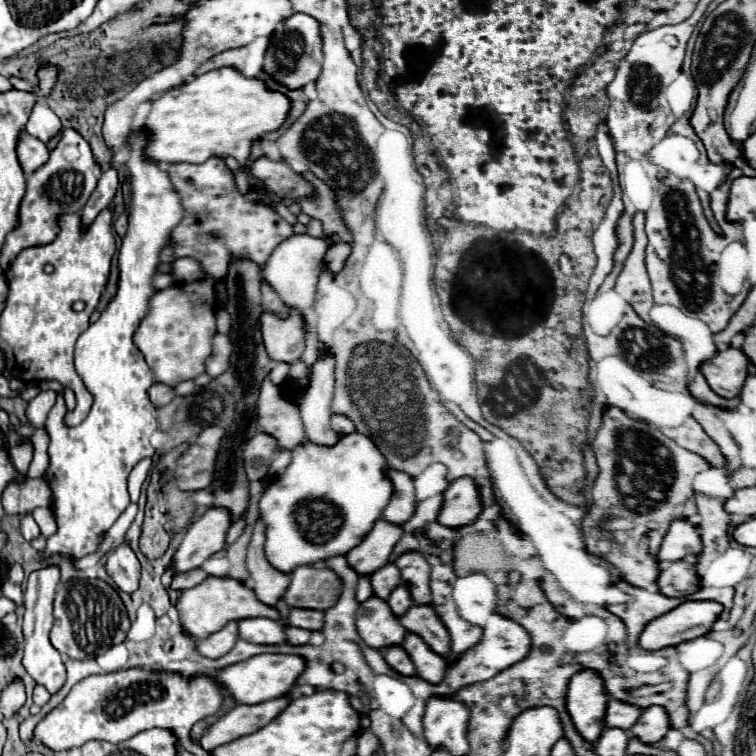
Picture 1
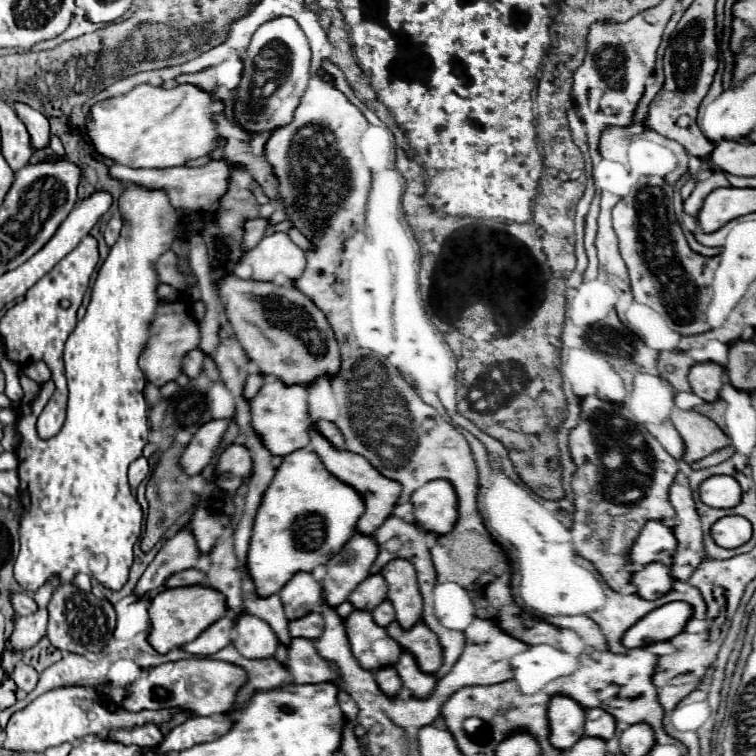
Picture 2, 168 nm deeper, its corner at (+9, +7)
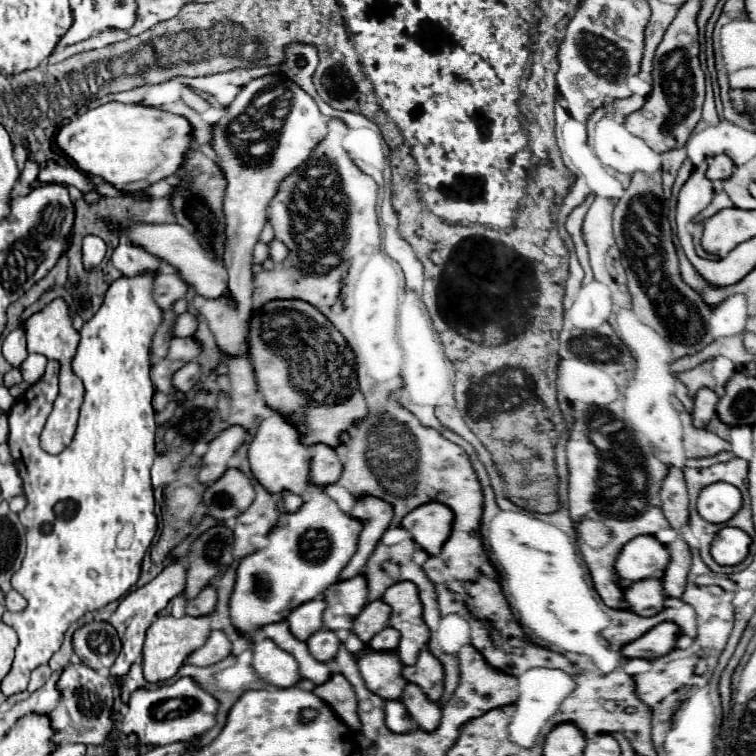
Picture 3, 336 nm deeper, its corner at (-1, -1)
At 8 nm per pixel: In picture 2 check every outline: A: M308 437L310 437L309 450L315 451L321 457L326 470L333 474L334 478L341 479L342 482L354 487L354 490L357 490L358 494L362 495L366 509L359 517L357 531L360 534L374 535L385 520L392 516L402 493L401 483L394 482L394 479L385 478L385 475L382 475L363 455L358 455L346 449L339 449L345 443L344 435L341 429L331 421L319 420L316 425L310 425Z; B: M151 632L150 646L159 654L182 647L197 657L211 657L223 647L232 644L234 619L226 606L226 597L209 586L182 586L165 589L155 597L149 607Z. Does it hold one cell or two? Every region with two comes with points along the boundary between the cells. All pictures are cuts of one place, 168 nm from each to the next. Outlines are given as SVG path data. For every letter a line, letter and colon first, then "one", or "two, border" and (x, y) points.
A: two, border (315, 425), (328, 441), (338, 449)
B: two, border (229, 615), (224, 615), (215, 620), (182, 647)

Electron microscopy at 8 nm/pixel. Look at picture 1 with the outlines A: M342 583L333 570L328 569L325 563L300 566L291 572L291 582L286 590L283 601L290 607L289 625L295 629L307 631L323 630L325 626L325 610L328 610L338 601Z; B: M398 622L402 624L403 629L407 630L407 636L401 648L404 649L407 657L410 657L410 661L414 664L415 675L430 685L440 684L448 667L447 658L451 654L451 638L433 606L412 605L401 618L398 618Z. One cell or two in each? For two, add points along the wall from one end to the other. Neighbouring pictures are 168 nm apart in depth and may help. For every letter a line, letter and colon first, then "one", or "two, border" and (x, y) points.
A: two, border (291, 609), (308, 608), (324, 611)
B: two, border (407, 633), (415, 633), (433, 651), (446, 658)

